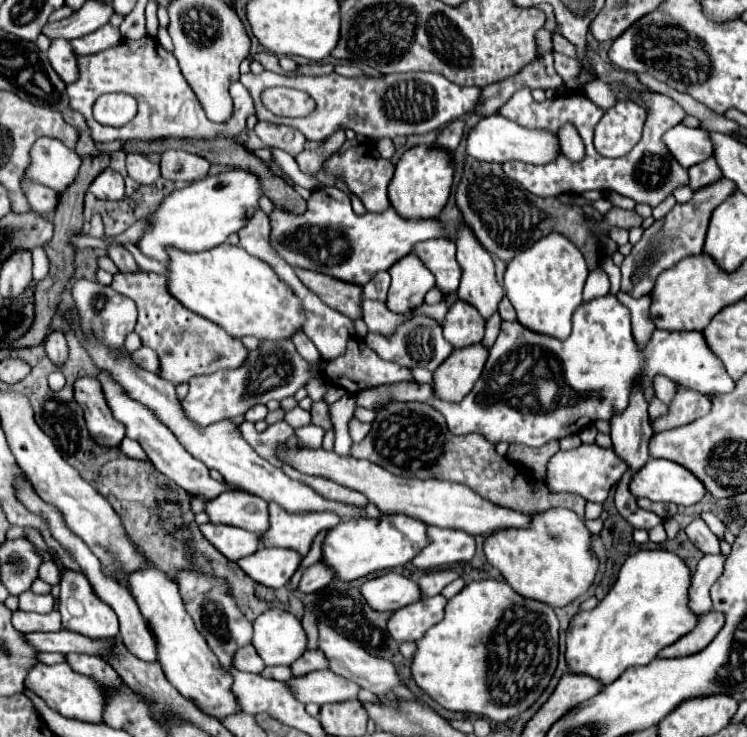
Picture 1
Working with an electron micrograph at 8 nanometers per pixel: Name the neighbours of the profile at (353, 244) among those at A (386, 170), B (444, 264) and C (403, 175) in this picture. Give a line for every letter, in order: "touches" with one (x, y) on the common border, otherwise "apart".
A: touches (378, 212)
B: touches (429, 239)
C: touches (411, 218)

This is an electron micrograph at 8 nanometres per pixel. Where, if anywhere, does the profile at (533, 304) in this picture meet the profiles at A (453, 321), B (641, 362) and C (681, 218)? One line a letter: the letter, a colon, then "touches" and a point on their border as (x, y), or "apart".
A: apart
B: touches (550, 336)
C: apart

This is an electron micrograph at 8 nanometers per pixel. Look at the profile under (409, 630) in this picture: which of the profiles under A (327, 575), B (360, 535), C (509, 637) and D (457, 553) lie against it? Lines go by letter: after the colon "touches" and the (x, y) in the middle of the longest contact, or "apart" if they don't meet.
A: apart
B: apart
C: touches (435, 623)
D: apart

